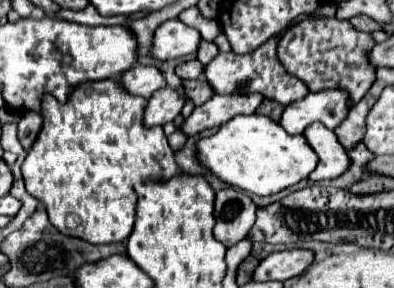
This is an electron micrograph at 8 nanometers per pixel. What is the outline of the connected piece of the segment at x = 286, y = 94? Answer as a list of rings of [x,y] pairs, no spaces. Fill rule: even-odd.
[[[272,36],[262,46],[258,46],[254,52],[248,52],[248,54],[220,52],[204,70],[214,92],[218,92],[218,94],[260,92],[266,98],[276,98],[276,102],[280,102],[280,104],[290,104],[290,102],[304,98],[310,90],[308,90],[308,86],[304,86],[304,82],[300,78],[288,74],[286,68],[282,66],[282,62],[278,60],[278,42],[280,42],[280,36]]]

